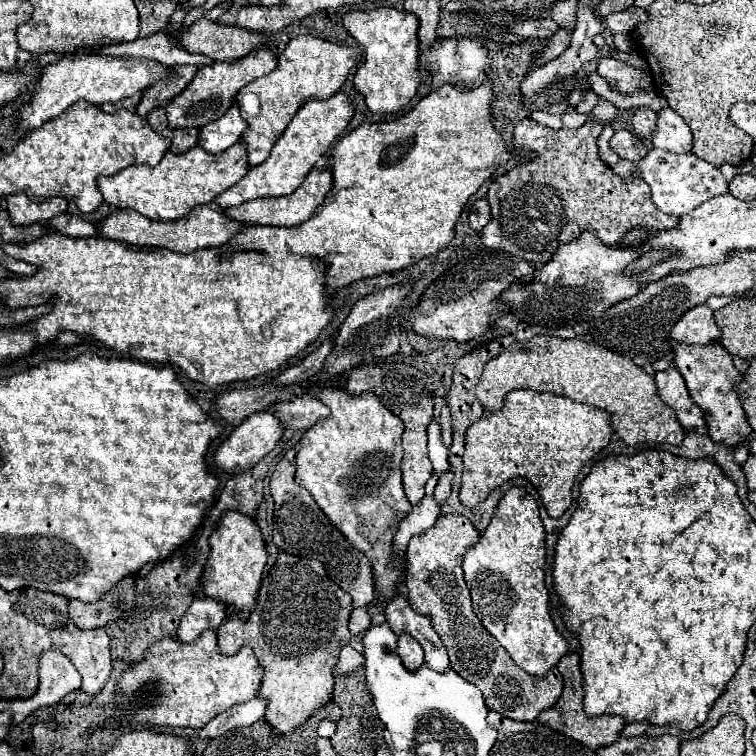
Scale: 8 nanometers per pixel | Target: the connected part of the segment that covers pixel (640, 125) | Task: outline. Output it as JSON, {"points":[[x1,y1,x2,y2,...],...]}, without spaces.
{"points":[[637,108,635,116,631,118,631,126,633,126,633,132,641,140,645,140,645,144,647,144,653,138,653,134,655,134,657,114,653,110,647,110,647,108]]}

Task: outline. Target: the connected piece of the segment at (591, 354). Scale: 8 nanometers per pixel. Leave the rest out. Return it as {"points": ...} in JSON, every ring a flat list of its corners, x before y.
{"points":[[533,336,527,342,511,344,497,358,485,364,475,396,485,410,497,410,503,404,505,394,517,388,551,392,555,396,567,396,575,402,607,410,611,414,613,432,629,446,637,446,641,442,667,442,679,446,685,436,675,410,657,396,653,376,625,356,599,344,559,340,553,336]]}

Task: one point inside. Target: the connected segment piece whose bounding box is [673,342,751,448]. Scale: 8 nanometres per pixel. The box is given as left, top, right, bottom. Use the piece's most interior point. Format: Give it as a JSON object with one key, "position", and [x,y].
{"position":[712,380]}

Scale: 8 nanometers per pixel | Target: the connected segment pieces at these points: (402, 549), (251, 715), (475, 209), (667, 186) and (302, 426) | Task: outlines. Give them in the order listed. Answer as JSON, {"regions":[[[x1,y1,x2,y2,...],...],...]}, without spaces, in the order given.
{"regions":[[[425,496,421,500,421,504,415,506,407,514,407,518,399,524,399,530,397,530,395,538,393,538,393,548,395,548,393,554,397,554,397,562,399,562,399,558,405,558,409,540,413,536,423,534,425,530,429,530,435,524,437,518,439,518,439,506,437,506,435,498,433,496]],[[255,696,247,702,235,704,229,710,225,710,223,714,215,716,205,728,201,728,199,736,201,738,215,738,227,730,233,730,239,726,251,726,257,720,265,718,265,708,267,708,267,698,263,698,263,696]],[[485,198,481,200,475,200,471,210,469,210,469,224,475,232,481,234,481,230,491,222,491,208,489,208,489,202]],[[659,148,649,150,649,154,637,164,641,178,649,184,651,188,651,196,655,206,665,212,665,214,673,214,673,216,683,216,687,212,691,212,693,208,701,206,705,200,719,196,723,192,729,190,721,170,713,164,705,164,701,158,697,158,695,154,687,154,687,156,675,156,671,152,663,152]],[[305,392,303,396,299,394,291,400,279,400,277,404,271,404,267,412,279,418,283,428,293,428,293,430,307,430,321,416,329,416,329,408,309,392]]]}

